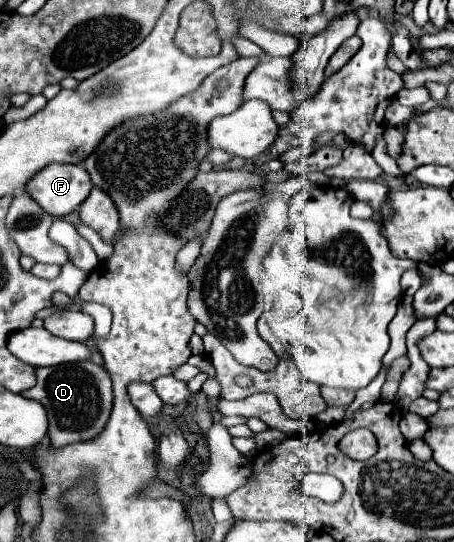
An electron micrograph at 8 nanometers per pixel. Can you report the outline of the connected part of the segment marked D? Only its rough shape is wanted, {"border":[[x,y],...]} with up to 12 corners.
{"border":[[94,362],[36,368],[22,396],[48,412],[52,448],[96,438],[112,382]]}

